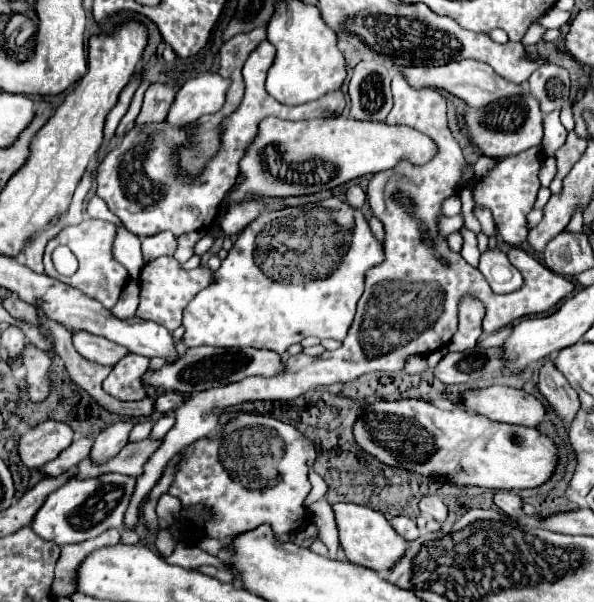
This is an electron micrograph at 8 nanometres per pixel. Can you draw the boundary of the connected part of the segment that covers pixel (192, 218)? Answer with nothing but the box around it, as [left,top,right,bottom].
[97,41,345,237]

